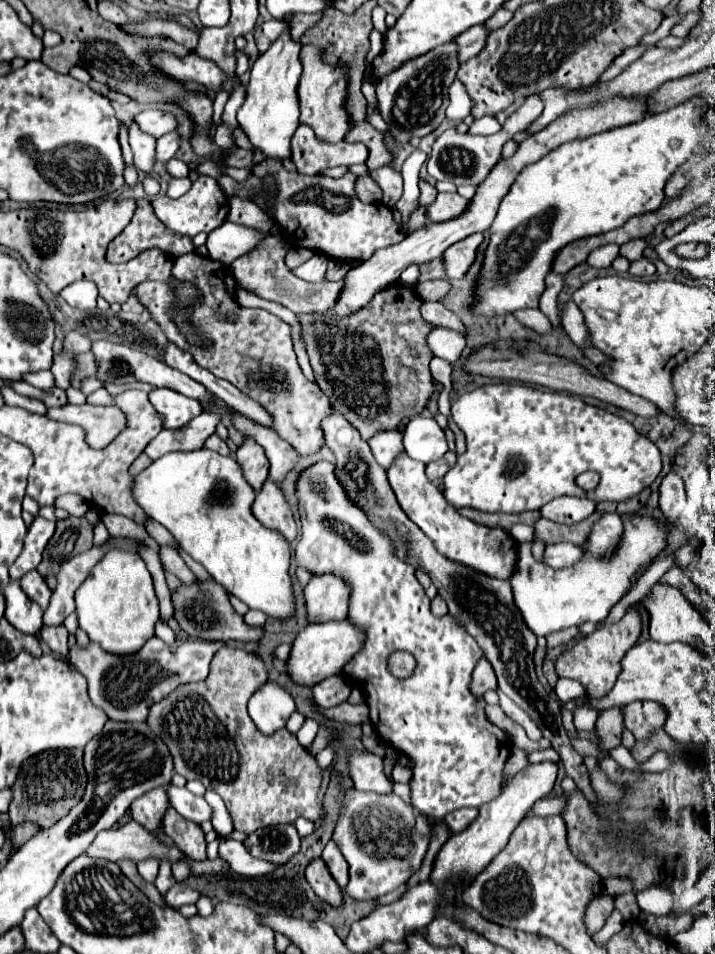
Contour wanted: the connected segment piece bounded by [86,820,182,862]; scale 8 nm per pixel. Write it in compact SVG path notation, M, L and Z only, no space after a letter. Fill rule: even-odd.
M128 820L118 828L98 832L94 842L86 850L86 856L104 858L110 862L118 862L124 858L138 862L148 856L156 856L160 860L170 858L174 862L182 858L182 852L178 852L176 846L166 848L164 844L160 844L156 834L142 828L138 822Z

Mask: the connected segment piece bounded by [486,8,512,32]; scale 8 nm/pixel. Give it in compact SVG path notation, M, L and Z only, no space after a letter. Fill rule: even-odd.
M500 8L488 22L486 22L486 26L490 28L490 32L494 32L494 30L498 30L498 28L502 28L508 20L512 18L512 14L508 12L508 10L504 10L504 8Z

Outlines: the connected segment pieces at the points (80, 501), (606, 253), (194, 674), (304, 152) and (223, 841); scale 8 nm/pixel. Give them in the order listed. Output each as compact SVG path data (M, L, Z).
M65 494L56 499L54 506L82 517L89 509L89 502L77 494Z
M606 244L598 250L594 250L590 256L588 256L588 264L594 266L594 268L608 268L612 264L612 260L618 256L618 246L616 244Z
M150 638L142 650L128 656L114 656L90 642L86 648L72 646L70 660L76 670L88 680L90 700L102 708L110 720L144 722L150 704L162 700L182 682L198 682L208 676L212 656L224 646L223 641L182 642L178 648L168 648L160 638Z
M300 126L294 132L291 150L291 159L302 174L318 174L332 166L364 164L368 158L368 148L364 144L350 144L346 140L328 144L322 142L310 126Z
M218 838L218 842L220 842L220 858L236 874L258 876L258 874L268 874L276 868L274 864L266 864L264 860L256 860L254 856L250 856L250 852L244 848L242 842L230 838Z

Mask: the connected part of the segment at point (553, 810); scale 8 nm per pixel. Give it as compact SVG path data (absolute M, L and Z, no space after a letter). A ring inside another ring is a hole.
M564 796L560 798L542 798L532 806L532 814L534 816L552 816L552 814L560 814L564 808Z

